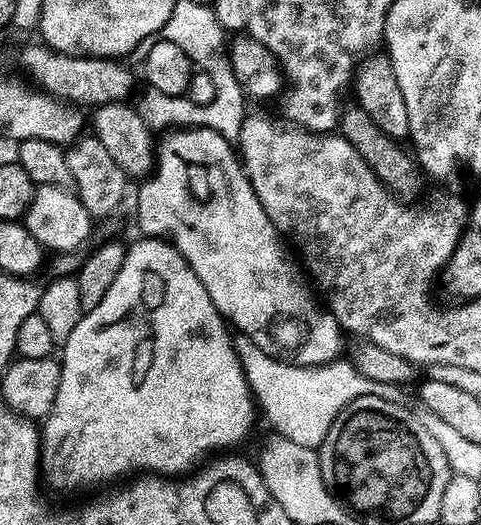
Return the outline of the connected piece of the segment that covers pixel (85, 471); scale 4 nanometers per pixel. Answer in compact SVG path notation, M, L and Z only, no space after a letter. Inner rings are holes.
M160 238L140 239L126 247L123 266L120 267L115 282L111 282L103 302L99 302L95 310L82 315L75 330L71 330L71 338L67 338L67 342L60 349L59 390L55 394L51 410L43 417L43 423L39 428L41 438L39 476L48 491L50 488L53 492L85 492L88 488L99 487L100 484L109 484L120 476L129 478L134 474L181 478L192 473L206 458L236 449L233 447L243 443L253 428L254 396L250 392L243 366L236 356L230 325L225 317L219 314L215 302L211 302L211 294L207 294L203 282L199 282L195 270L191 270L191 266L183 258L183 254L179 254L174 244Z

